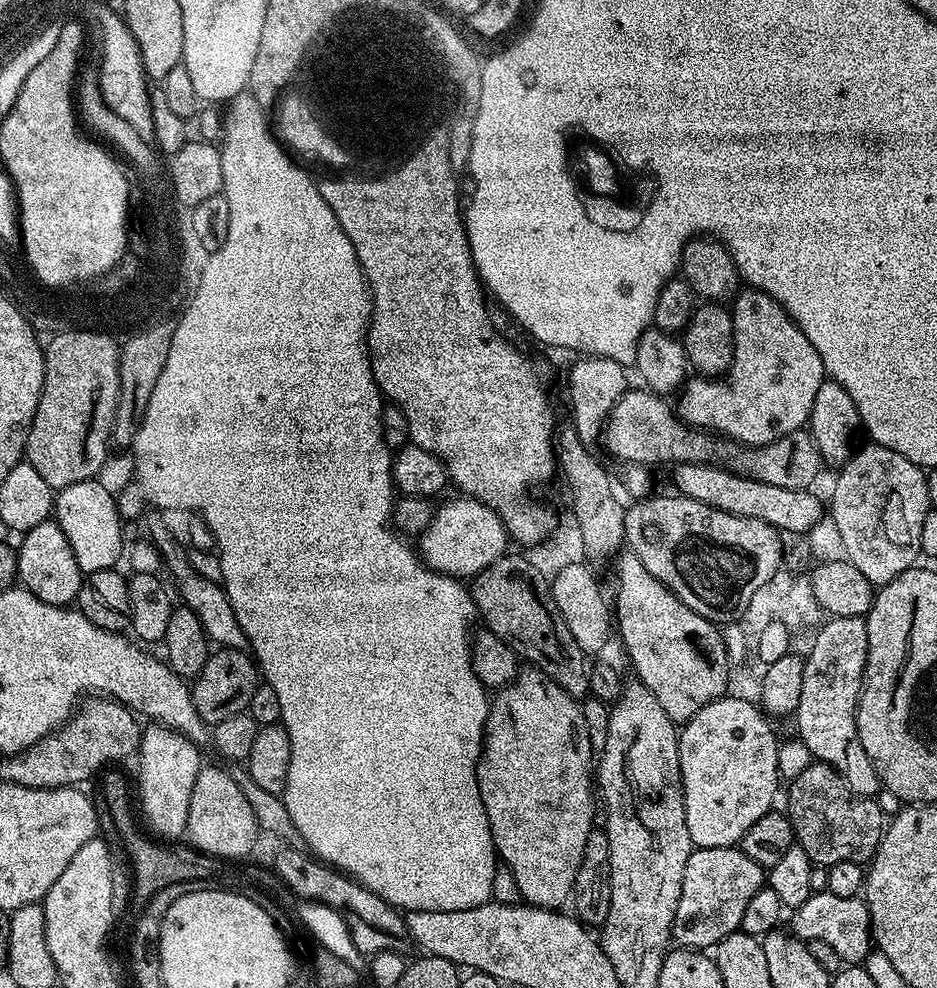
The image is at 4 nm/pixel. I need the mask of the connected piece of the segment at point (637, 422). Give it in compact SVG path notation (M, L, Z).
M633 387L624 393L620 400L609 410L607 419L602 425L602 444L616 460L625 460L628 466L653 466L652 464L715 464L723 466L737 474L746 474L749 480L770 482L770 486L782 486L786 490L809 489L812 479L823 467L823 460L811 433L807 429L786 434L769 444L741 446L734 440L717 438L713 433L699 428L689 428L679 415L674 414L663 395L643 387Z

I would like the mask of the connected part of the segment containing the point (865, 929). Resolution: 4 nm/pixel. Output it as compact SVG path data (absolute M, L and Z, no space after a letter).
M813 892L802 906L791 913L792 925L790 931L799 940L821 940L834 946L838 958L845 965L859 965L870 951L870 925L868 923L868 905L860 896L854 898L838 898L838 894Z

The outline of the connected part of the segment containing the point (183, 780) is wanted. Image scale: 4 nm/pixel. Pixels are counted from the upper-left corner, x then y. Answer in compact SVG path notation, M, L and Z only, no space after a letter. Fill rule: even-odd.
M151 727L143 729L138 749L138 761L140 760L138 808L143 819L144 816L148 819L147 827L157 837L183 837L188 826L190 794L194 790L194 778L198 778L202 767L201 749L193 740L187 740L181 732L175 732L173 728Z

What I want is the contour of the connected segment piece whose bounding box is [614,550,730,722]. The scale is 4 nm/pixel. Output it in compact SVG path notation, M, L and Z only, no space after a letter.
M621 551L615 557L616 562L616 600L614 596L614 628L618 633L618 640L624 643L628 651L628 660L636 671L635 679L658 698L658 706L666 710L666 714L673 722L683 722L694 718L702 706L720 699L729 691L728 688L728 648L724 644L721 629L712 621L702 618L690 606L680 601L672 591L662 582L658 582L638 562L633 552Z

